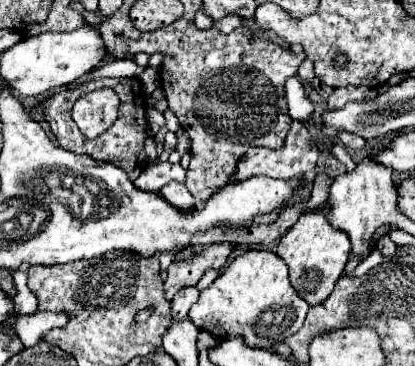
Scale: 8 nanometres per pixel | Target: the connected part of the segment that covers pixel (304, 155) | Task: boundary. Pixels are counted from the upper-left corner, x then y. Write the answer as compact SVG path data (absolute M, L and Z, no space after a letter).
M292 121L292 127L284 139L284 145L280 149L268 149L268 147L250 147L244 155L244 159L240 161L238 169L236 169L236 177L232 177L232 181L242 181L244 177L254 177L254 175L268 175L268 177L276 177L276 179L288 179L288 177L304 177L304 173L308 173L308 177L316 177L316 159L320 155L320 147L316 145L316 141L312 139L306 123L300 121Z

